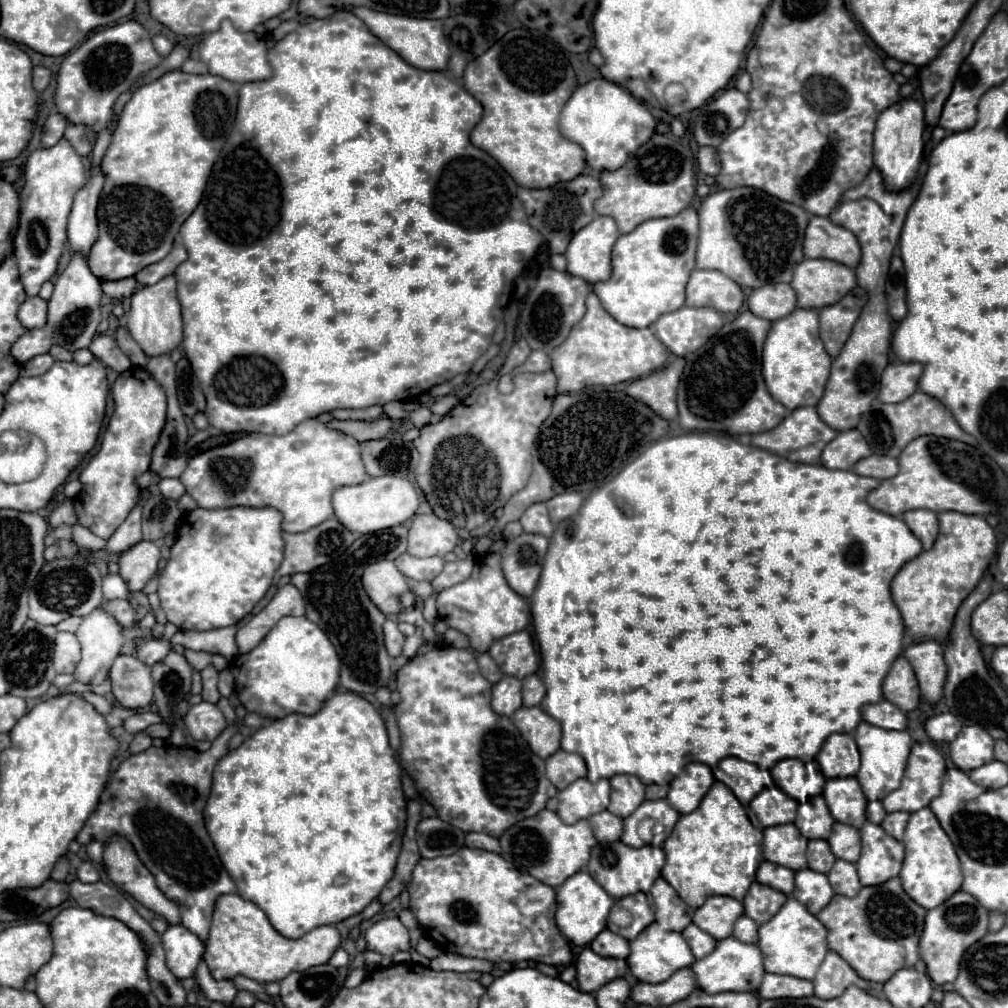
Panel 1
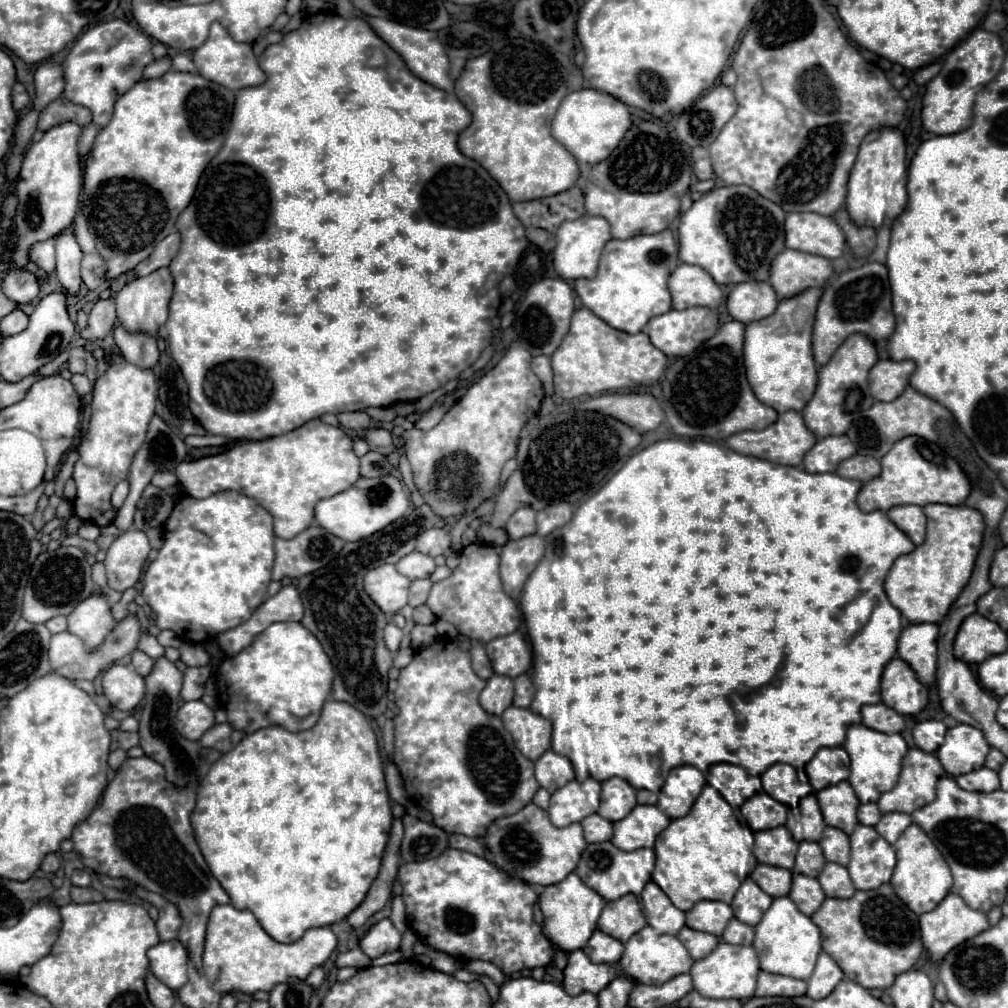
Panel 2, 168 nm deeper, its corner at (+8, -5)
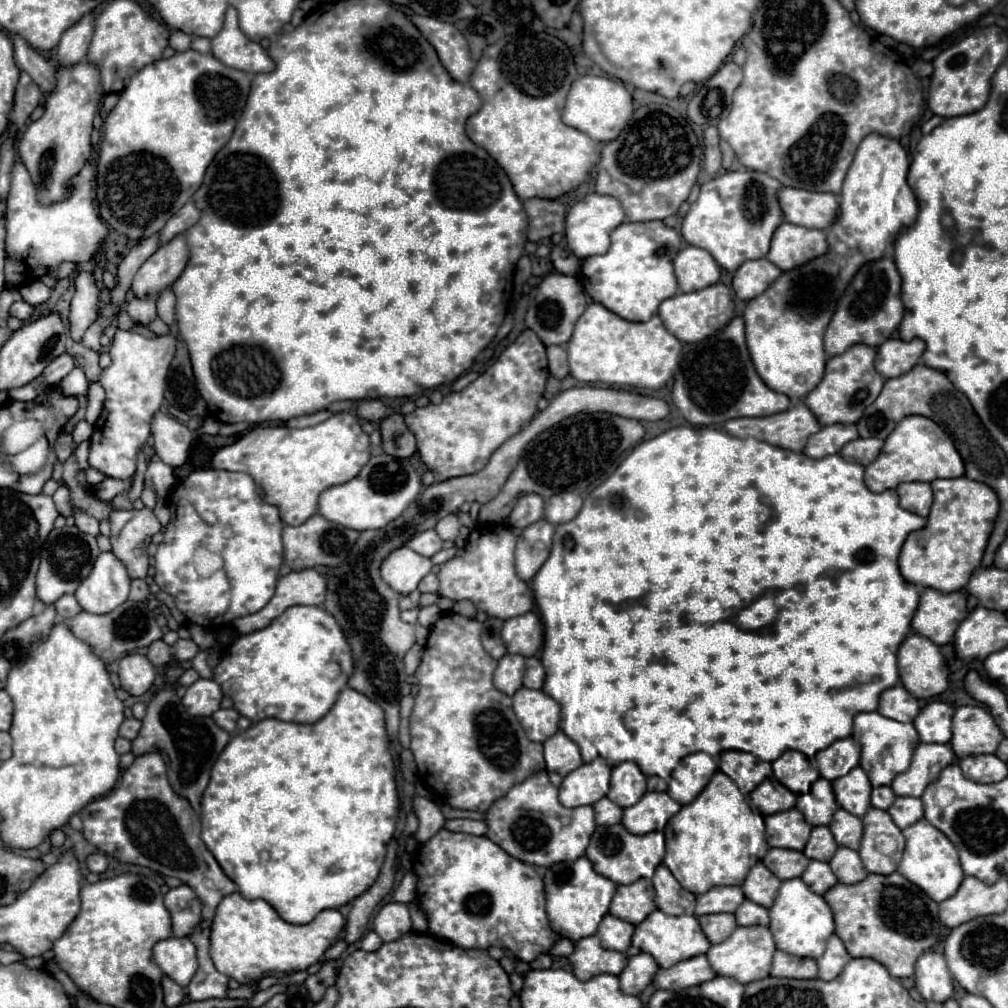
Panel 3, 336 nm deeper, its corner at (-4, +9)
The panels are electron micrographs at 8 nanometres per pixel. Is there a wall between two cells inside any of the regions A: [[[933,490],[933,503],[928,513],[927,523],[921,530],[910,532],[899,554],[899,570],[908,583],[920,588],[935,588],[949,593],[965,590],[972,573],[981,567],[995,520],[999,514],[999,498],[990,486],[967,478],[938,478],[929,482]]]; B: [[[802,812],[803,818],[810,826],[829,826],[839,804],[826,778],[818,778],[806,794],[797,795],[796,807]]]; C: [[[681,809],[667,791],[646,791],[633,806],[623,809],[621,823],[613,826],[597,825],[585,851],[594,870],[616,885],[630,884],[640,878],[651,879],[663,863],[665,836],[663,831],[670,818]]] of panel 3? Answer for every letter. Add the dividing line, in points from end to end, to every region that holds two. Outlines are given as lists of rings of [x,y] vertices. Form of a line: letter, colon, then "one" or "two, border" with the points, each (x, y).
A: one
B: one
C: two, border (621, 822), (632, 833), (643, 834), (655, 830), (662, 831)

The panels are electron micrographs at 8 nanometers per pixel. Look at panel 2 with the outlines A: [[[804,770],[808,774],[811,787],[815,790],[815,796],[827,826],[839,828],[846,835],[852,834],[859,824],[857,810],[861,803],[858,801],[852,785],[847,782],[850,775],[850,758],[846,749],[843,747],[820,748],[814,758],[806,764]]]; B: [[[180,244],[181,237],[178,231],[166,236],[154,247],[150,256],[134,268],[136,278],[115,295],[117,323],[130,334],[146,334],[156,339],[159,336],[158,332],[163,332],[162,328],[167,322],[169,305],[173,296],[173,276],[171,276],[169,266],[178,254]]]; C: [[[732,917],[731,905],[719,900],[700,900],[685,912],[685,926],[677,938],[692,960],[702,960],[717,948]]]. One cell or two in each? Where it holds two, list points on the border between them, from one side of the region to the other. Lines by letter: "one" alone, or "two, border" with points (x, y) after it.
A: two, border (846, 780), (843, 779), (815, 792)
B: two, border (168, 267), (160, 267), (136, 278)
C: two, border (685, 925), (712, 933), (719, 938)

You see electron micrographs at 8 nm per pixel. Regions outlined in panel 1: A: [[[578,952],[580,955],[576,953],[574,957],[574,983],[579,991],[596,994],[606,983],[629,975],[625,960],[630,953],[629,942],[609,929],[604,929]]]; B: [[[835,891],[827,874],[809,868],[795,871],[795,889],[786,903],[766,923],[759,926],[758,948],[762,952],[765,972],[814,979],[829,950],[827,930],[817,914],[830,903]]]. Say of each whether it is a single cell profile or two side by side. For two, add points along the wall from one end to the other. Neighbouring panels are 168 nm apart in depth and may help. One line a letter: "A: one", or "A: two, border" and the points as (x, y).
A: two, border (590, 946), (593, 952), (602, 956), (624, 959)
B: two, border (790, 896), (793, 896), (816, 916)

